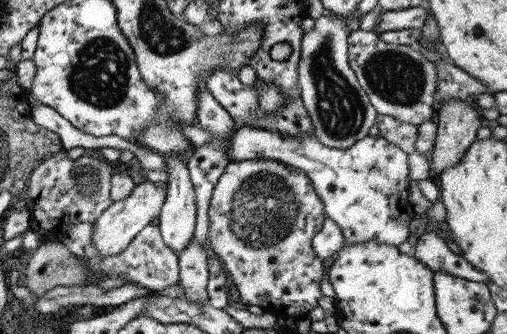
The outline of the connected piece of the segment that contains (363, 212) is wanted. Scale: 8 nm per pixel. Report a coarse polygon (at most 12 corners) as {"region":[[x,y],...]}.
{"region":[[241,127],[229,162],[304,171],[351,245],[398,246],[418,213],[408,155]]}

